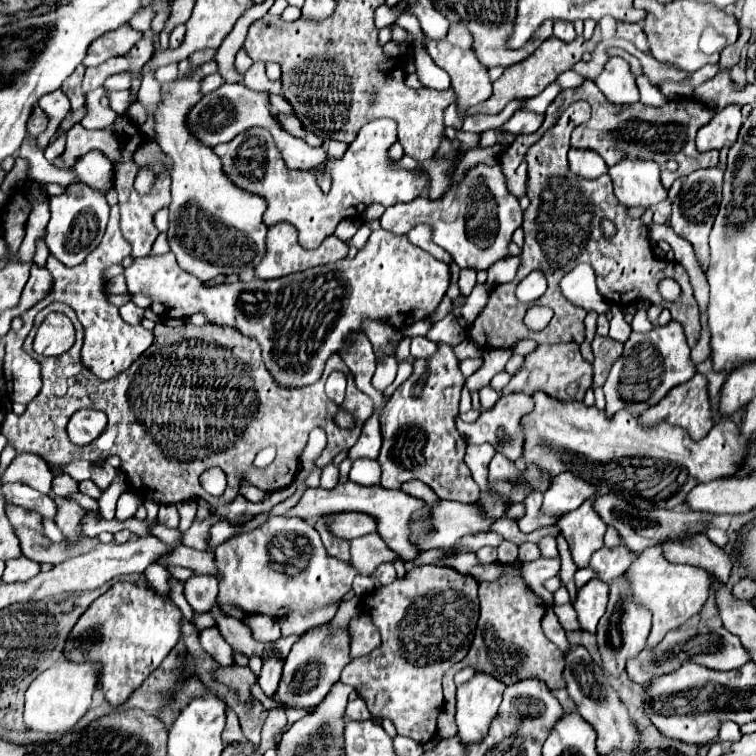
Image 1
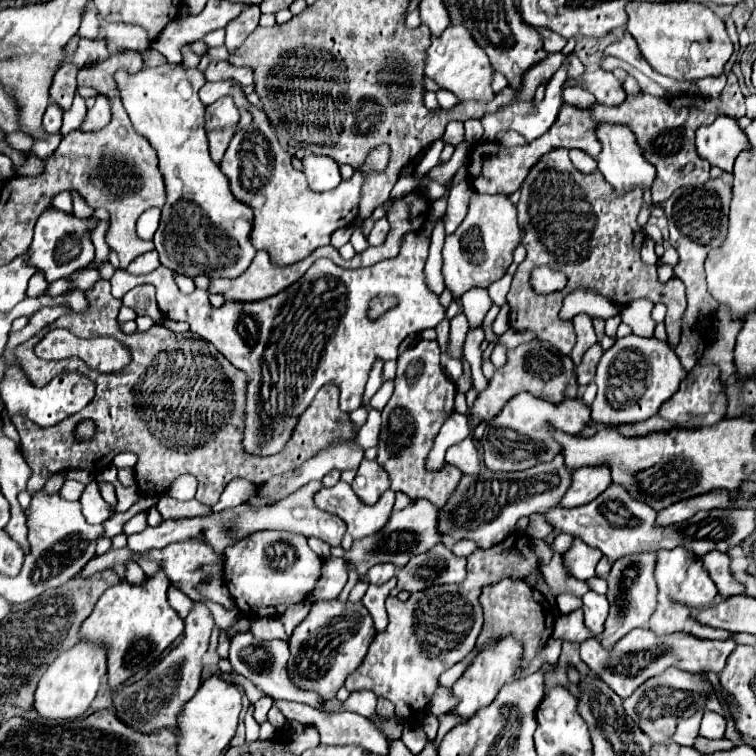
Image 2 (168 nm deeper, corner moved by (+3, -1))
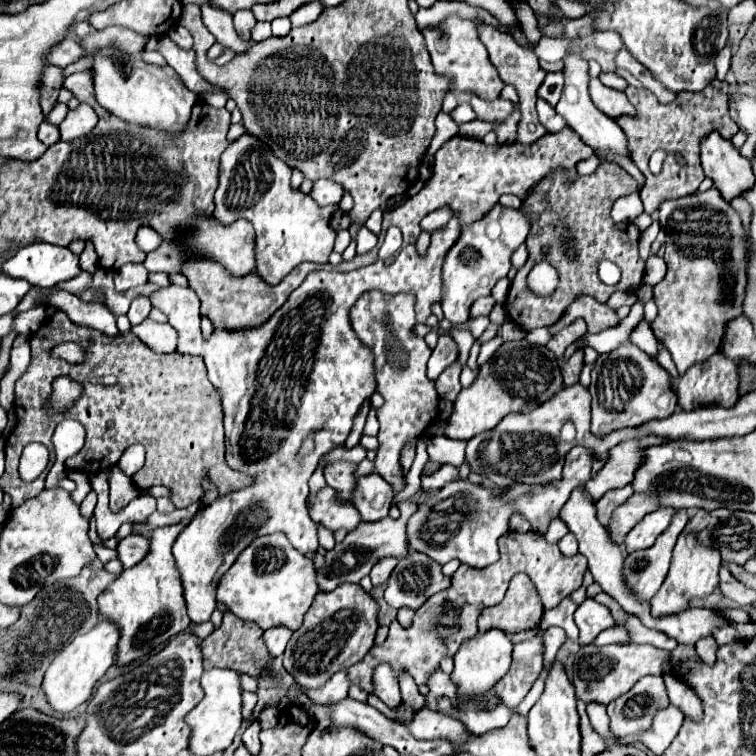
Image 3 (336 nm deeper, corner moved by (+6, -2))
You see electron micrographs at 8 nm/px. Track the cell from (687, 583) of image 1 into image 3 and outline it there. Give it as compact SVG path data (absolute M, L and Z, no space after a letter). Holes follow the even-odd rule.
M690 531L680 533L678 543L674 547L674 557L672 557L672 565L670 565L668 577L662 583L662 587L658 589L658 593L650 599L652 615L654 617L662 617L662 615L672 615L672 613L684 611L684 607L688 607L690 599L710 595L718 587L720 565L722 565L722 561L720 561L720 553L716 549L704 547L696 539L696 533L690 533Z

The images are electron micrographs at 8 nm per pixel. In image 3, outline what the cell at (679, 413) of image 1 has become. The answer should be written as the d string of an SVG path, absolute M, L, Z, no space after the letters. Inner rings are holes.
M716 353L708 357L702 363L694 363L678 381L676 381L676 393L678 393L678 407L682 411L692 411L696 407L706 407L706 405L722 405L722 407L732 407L738 401L738 363L724 357L722 353Z

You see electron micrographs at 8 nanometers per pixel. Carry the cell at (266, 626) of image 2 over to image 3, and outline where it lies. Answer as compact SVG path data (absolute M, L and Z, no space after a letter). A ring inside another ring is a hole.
M274 627L274 629L264 631L264 641L266 641L268 651L270 651L272 657L278 657L278 655L284 653L290 635L292 635L292 631L286 629L286 627Z

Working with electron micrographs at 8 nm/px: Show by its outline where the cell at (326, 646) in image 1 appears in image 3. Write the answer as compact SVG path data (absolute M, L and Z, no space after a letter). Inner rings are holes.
M340 585L330 593L318 593L304 615L304 623L292 633L284 651L284 667L304 689L322 687L336 671L358 663L374 645L378 629L378 603L360 585Z

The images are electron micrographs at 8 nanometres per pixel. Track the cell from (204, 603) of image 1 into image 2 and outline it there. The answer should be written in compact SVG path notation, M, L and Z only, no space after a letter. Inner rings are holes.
M193 602L193 608L189 616L185 618L185 638L181 644L177 644L157 666L153 666L147 676L133 684L131 688L119 686L113 692L113 706L111 710L129 726L141 732L153 732L157 728L175 726L175 718L181 712L183 704L193 698L193 694L201 686L201 658L207 652L209 636L215 622L211 618L211 610L207 610L205 602Z

